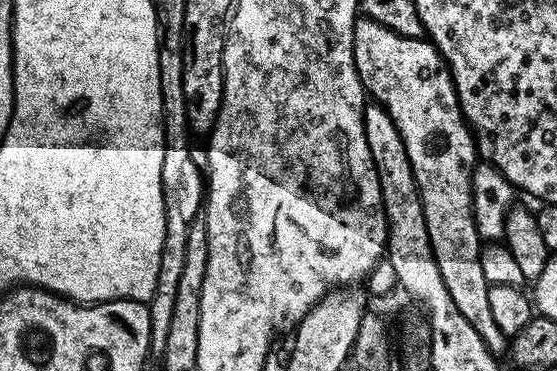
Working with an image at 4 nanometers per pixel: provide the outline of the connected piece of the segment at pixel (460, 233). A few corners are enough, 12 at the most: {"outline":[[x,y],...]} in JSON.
{"outline":[[359,16],[354,66],[412,163],[436,267],[488,351],[480,161],[445,59]]}

